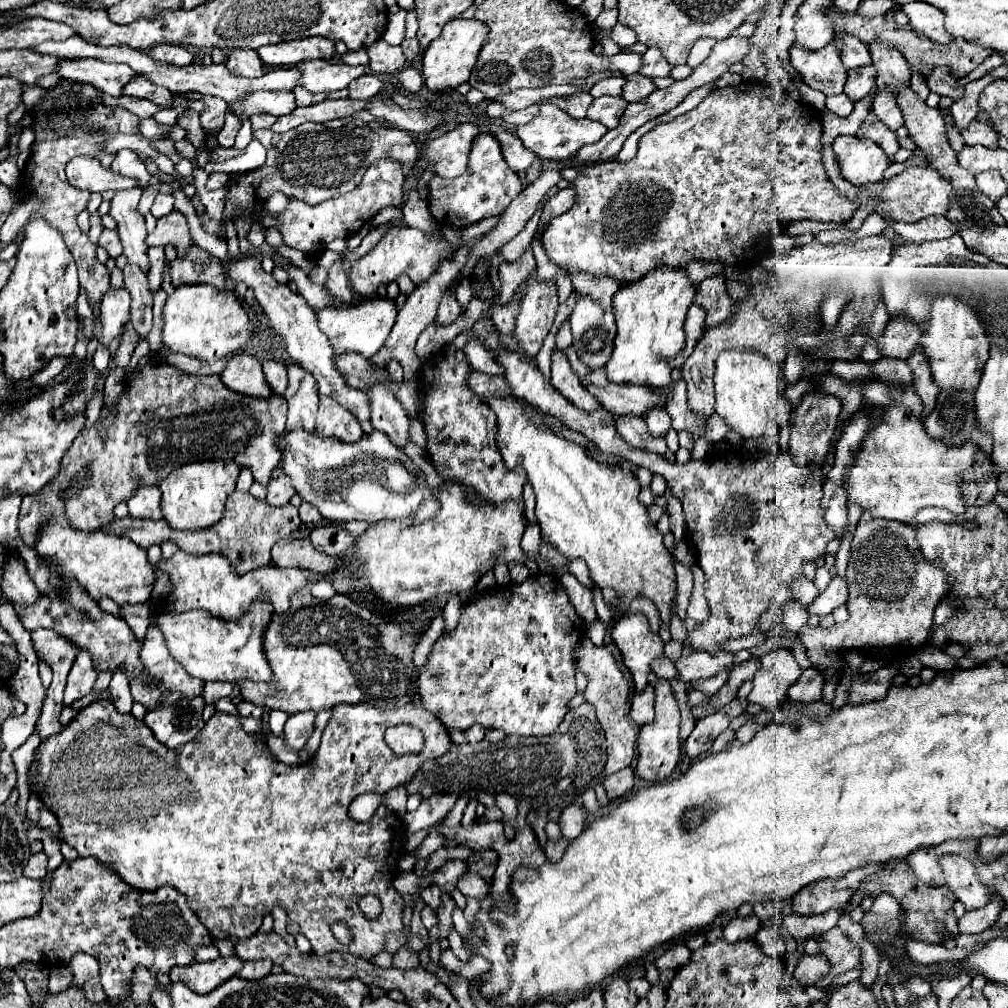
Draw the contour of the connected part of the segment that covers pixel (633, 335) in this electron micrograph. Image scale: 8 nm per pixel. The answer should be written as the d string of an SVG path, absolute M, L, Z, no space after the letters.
M659 267L637 283L623 285L613 297L617 337L613 355L605 365L607 379L613 383L649 385L653 389L667 387L671 383L669 361L685 347L685 317L693 297L695 287L681 267Z

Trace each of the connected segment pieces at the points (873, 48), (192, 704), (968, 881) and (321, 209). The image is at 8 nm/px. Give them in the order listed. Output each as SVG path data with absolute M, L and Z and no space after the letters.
M875 39L873 43L869 43L869 53L877 69L877 89L879 91L895 93L899 85L909 83L909 77L911 77L909 65L897 49L887 47L879 39Z
M201 695L193 699L181 699L173 705L147 711L143 723L153 731L159 743L163 743L167 749L175 749L191 741L203 729L203 707L205 699Z
M943 855L939 859L949 889L955 893L955 897L965 905L967 911L979 909L989 903L989 899L997 897L997 891L991 891L987 885L983 885L977 877L977 869L971 859L961 855Z
M375 161L363 175L363 181L351 193L345 193L337 199L323 201L319 205L307 205L301 201L291 201L283 215L279 215L283 227L285 245L301 249L309 255L321 251L329 241L337 237L351 237L359 231L361 223L371 221L381 209L397 207L403 201L403 173L397 161Z

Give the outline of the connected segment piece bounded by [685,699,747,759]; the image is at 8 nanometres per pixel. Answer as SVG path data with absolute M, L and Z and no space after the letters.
M733 699L729 705L723 705L719 711L697 721L693 733L685 741L685 755L691 759L705 755L711 749L715 737L723 733L729 727L729 723L745 711L745 707L747 707L747 699Z

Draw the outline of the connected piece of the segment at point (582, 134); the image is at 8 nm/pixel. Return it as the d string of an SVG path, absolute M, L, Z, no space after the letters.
M545 103L545 105L541 105L539 113L527 125L519 125L515 129L515 135L523 141L523 145L529 151L533 151L541 159L569 159L583 145L599 141L605 135L605 131L607 131L607 127L603 127L597 121L591 121L591 119L573 119L565 111L561 111L557 105Z

